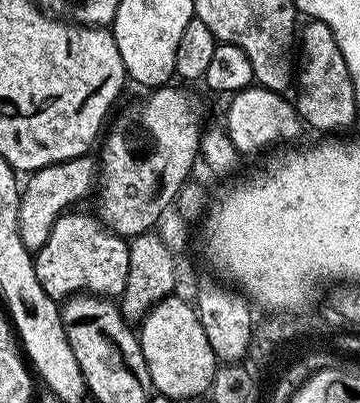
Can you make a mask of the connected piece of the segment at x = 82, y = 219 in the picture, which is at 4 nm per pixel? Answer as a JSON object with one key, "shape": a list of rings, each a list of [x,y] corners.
{"shape":[[[77,212],[61,215],[51,228],[51,236],[47,236],[47,244],[35,252],[35,276],[39,276],[43,292],[55,300],[66,300],[82,292],[116,299],[127,284],[129,242],[106,228],[101,219],[92,213],[73,213]]]}

